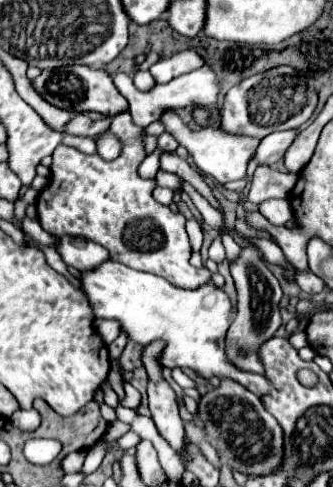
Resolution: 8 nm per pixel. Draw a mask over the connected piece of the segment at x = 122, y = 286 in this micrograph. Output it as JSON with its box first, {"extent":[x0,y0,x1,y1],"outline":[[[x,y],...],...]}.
{"extent":[81,261,273,399],"outline":[[[105,261],[95,271],[83,273],[81,285],[87,293],[95,317],[119,321],[121,331],[129,335],[129,341],[147,347],[149,343],[161,339],[165,343],[159,355],[159,363],[163,367],[191,369],[195,377],[201,379],[233,379],[245,389],[253,391],[253,395],[257,395],[259,399],[263,399],[265,395],[273,395],[273,387],[265,379],[265,375],[241,371],[231,363],[231,359],[225,357],[223,339],[229,329],[231,301],[223,289],[217,289],[211,283],[205,283],[191,291],[179,289],[163,277],[135,271],[117,261]]]}

